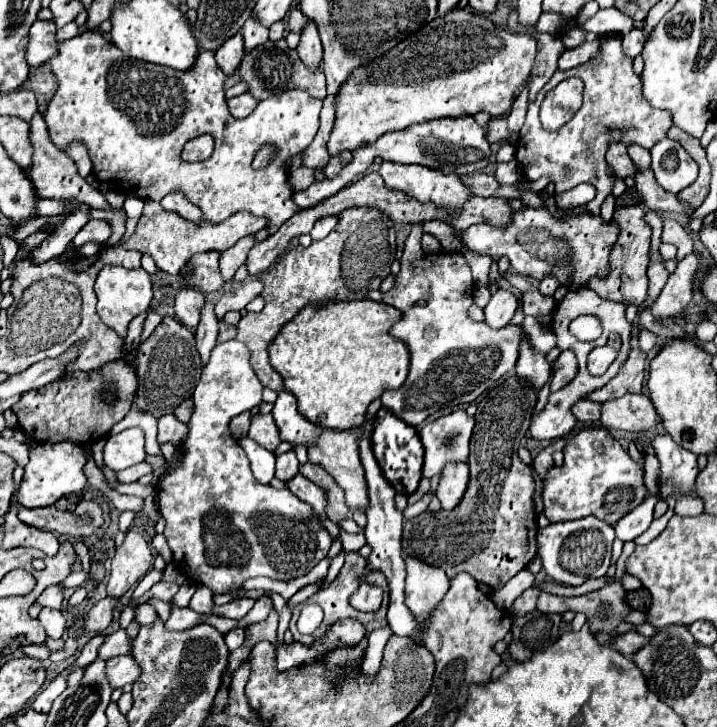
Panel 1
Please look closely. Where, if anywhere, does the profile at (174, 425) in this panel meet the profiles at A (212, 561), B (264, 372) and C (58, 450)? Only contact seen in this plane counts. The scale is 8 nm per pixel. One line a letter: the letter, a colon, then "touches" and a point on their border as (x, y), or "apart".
A: touches (184, 436)
B: apart
C: apart

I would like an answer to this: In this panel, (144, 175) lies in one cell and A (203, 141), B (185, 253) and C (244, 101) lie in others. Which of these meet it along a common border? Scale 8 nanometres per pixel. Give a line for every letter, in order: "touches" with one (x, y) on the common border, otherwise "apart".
A: touches (197, 137)
B: touches (235, 214)
C: touches (237, 117)

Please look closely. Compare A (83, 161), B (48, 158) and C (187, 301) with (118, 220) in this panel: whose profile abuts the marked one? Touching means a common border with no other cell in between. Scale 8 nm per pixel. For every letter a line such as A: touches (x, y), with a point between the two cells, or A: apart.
A: apart
B: touches (101, 209)
C: apart

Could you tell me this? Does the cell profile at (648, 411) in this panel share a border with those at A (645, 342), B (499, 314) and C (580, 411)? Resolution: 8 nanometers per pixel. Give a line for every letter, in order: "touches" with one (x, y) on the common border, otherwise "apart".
A: apart
B: apart
C: touches (601, 411)

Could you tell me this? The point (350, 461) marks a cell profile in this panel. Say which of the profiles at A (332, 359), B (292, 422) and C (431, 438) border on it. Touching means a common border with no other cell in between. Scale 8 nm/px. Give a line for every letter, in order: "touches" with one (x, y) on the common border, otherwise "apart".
A: touches (341, 430)
B: touches (317, 439)
C: apart

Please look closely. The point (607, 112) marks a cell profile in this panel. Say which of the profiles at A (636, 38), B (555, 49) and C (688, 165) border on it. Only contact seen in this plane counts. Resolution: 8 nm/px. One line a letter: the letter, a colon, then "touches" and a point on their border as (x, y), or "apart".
A: touches (622, 48)
B: touches (542, 86)
C: touches (657, 141)

